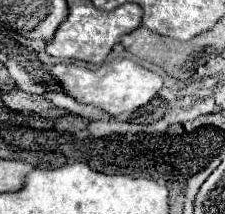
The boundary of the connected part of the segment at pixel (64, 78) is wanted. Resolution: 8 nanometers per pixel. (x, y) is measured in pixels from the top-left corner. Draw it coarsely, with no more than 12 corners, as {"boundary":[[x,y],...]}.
{"boundary":[[113,58],[53,64],[65,94],[111,116],[149,104],[163,78]]}

